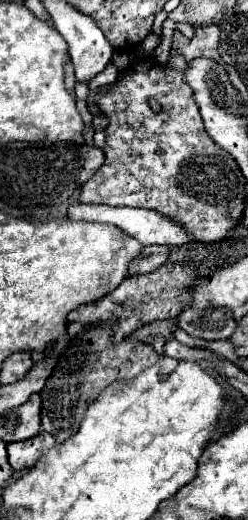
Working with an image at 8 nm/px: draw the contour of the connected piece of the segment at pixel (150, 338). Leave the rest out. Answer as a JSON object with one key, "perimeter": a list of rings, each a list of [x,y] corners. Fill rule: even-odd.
{"perimeter":[[[167,319],[167,321],[153,321],[151,325],[143,325],[133,333],[133,337],[149,343],[155,347],[157,353],[163,353],[163,345],[167,339],[173,337],[173,329],[177,327],[177,319]]]}

